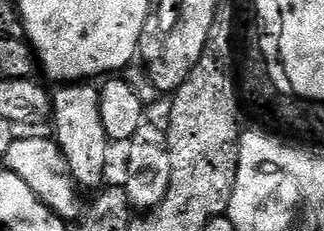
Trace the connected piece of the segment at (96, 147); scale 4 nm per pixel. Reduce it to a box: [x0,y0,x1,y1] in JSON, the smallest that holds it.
[52,83,112,190]

